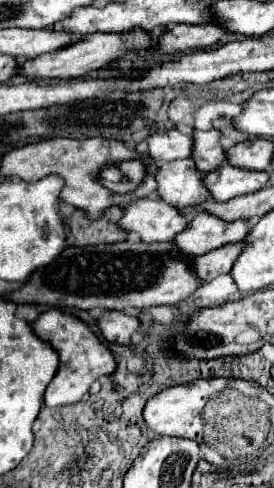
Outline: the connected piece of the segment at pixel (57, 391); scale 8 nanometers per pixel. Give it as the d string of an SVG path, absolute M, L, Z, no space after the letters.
M55 307L47 309L33 321L33 331L43 341L49 341L55 349L59 349L59 369L43 397L43 403L47 407L79 403L89 393L89 387L95 379L117 371L117 361L115 361L111 349L89 329L87 323L83 323L75 315L63 313L61 309L55 309Z

